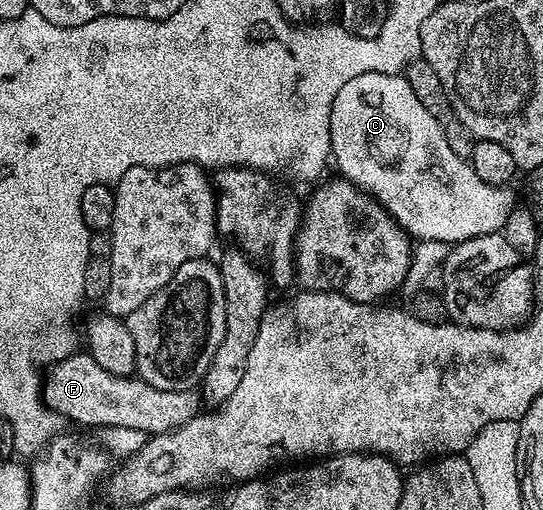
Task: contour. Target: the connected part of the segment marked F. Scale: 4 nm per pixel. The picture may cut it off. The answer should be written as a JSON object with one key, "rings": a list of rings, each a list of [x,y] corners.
{"rings":[[[76,352],[64,362],[55,363],[48,374],[51,375],[48,378],[46,375],[41,390],[47,405],[60,418],[79,426],[137,428],[137,432],[148,436],[169,434],[196,417],[201,407],[200,395],[194,389],[166,390],[153,388],[153,384],[138,376],[118,378],[105,372],[105,368],[101,368],[101,364],[86,352]]]}

